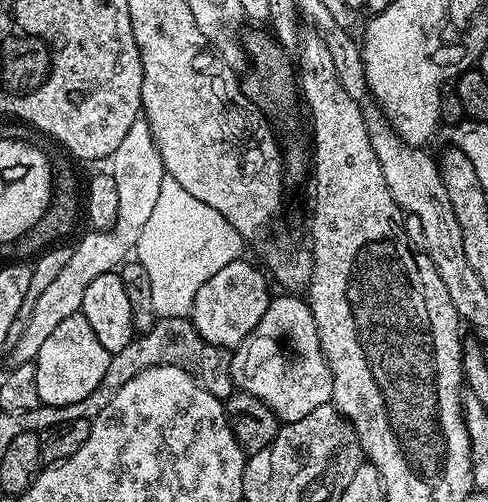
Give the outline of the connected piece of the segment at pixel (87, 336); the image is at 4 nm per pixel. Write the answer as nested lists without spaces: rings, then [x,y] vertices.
[[[82,312],[69,316],[69,320],[61,320],[61,324],[57,324],[57,328],[53,328],[53,333],[45,339],[45,344],[41,344],[41,352],[37,352],[34,360],[40,403],[44,406],[68,406],[77,404],[77,400],[85,400],[85,396],[89,396],[89,392],[101,384],[101,376],[105,376],[110,359],[111,353],[101,345],[101,340],[97,340],[93,328],[89,328],[89,320],[85,320]]]

